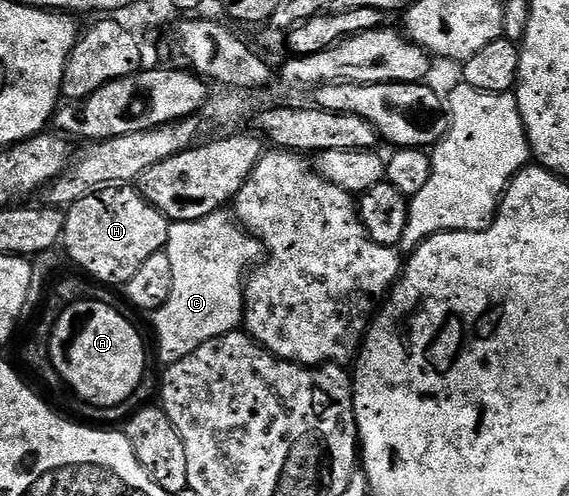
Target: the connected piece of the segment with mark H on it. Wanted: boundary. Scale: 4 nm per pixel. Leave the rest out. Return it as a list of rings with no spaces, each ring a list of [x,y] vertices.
[[[108,186],[81,198],[66,209],[67,221],[61,241],[71,260],[88,272],[92,281],[126,286],[140,266],[167,247],[171,224],[142,196],[135,186]]]

